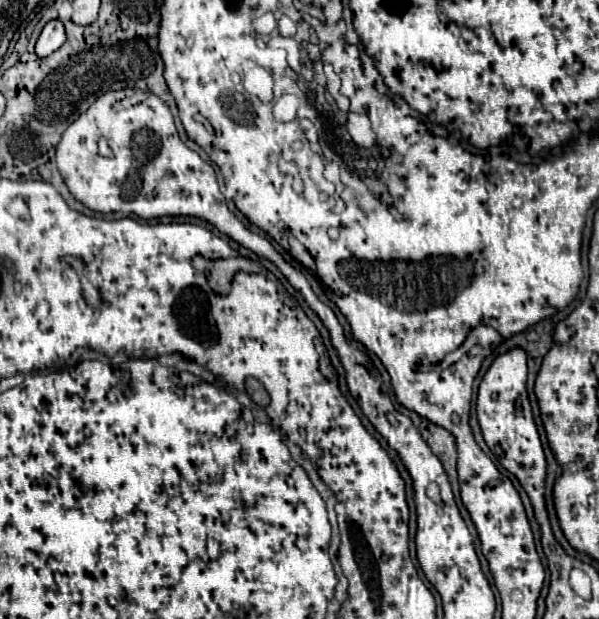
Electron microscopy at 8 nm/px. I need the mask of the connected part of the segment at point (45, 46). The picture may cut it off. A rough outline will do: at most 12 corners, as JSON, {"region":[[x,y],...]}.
{"region":[[53,19],[37,39],[37,57],[51,55],[65,43],[63,23]]}

